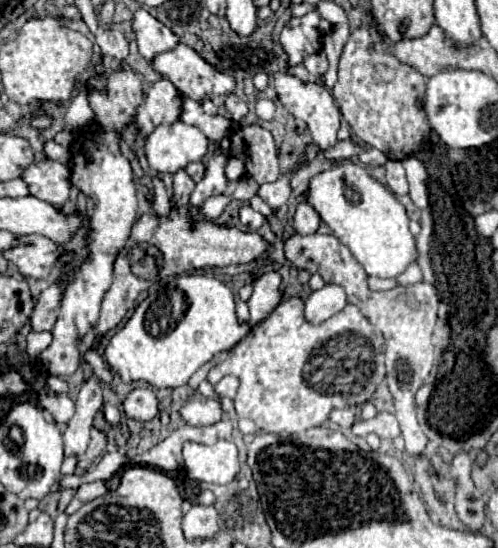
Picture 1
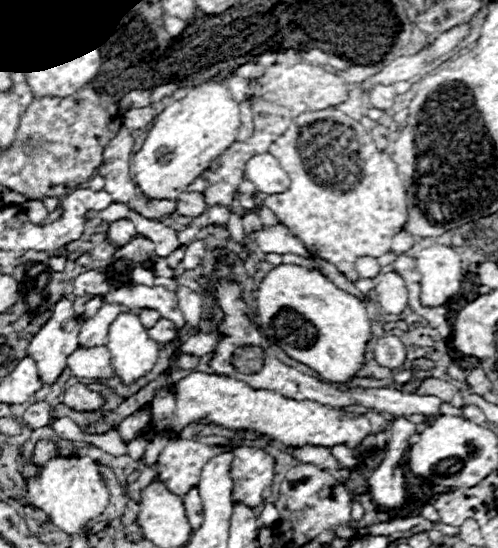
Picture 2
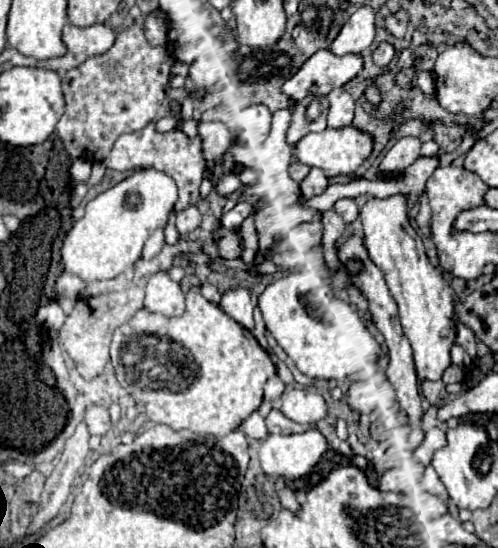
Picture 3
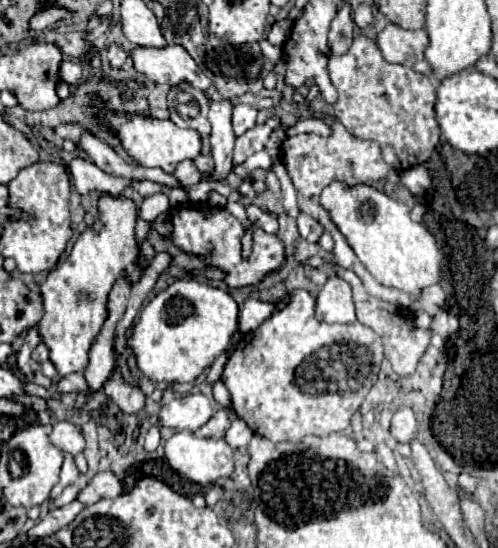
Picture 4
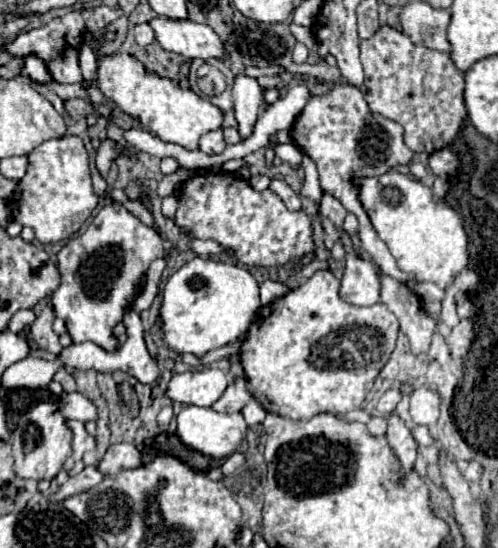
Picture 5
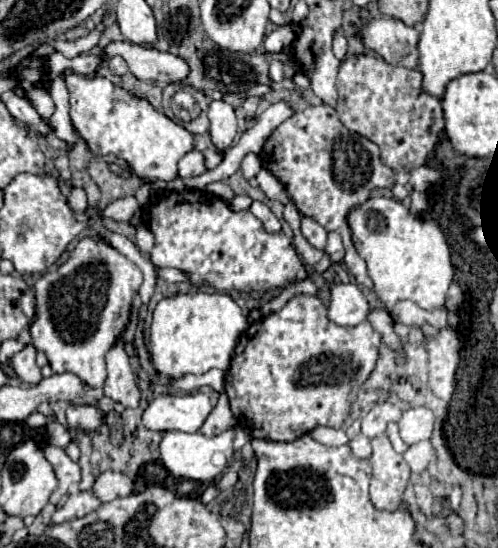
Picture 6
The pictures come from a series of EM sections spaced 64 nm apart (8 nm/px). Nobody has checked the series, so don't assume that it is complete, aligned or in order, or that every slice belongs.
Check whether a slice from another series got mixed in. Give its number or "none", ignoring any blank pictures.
none

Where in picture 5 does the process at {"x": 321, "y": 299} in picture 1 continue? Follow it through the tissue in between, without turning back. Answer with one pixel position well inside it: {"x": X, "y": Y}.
{"x": 361, "y": 284}

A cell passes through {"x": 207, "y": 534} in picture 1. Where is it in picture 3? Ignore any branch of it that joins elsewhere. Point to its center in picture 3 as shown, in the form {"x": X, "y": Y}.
{"x": 288, "y": 499}

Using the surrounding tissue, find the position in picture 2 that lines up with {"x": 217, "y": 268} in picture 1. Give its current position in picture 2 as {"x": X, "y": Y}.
{"x": 246, "y": 287}

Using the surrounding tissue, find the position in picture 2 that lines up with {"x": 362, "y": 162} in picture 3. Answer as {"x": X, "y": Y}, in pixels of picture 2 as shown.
{"x": 145, "y": 379}

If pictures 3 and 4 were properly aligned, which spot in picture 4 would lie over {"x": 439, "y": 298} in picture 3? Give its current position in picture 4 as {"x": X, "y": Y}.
{"x": 60, "y": 293}

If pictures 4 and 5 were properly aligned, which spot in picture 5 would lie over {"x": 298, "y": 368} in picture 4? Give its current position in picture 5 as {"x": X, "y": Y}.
{"x": 315, "y": 346}

